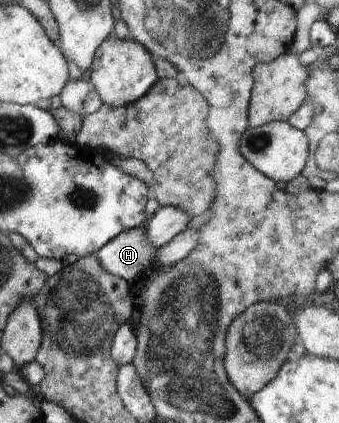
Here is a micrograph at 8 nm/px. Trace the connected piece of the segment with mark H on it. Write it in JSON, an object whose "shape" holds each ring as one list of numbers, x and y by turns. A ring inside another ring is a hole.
{"shape":[[137,226,114,237,95,255,109,273,129,281,153,269,157,250,149,243,145,226]]}

